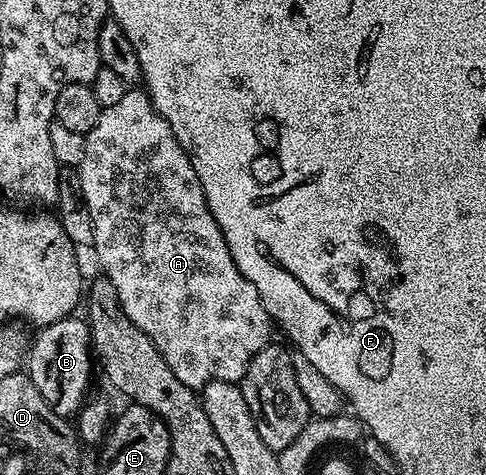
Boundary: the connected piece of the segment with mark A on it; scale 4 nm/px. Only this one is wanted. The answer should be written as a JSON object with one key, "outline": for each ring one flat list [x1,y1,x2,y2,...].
{"outline":[[130,90,122,94,122,98,115,106,101,108,98,126,90,130,85,136,86,154,82,158,80,167,80,181,82,194,86,206,90,210,90,218,94,226,94,242,92,248,104,267,103,275,114,286,116,297,120,303,120,310,124,316,142,330,154,342,154,346,162,354,166,366,174,370,174,378,182,382,182,386,190,386,193,390,203,390,210,382,230,382,235,384,243,381,246,366,273,339,274,325,268,317,266,306,262,306,262,298,258,298,258,290,246,278,242,278,242,270,234,266,234,258,230,258,230,246,226,246,226,238,222,238,222,230,218,230,218,222,214,222,214,214,210,214,206,194,202,190,202,182,198,182,198,174,194,174,194,166,190,166,190,158,182,150,178,138,174,138,174,130,160,116,159,110,152,104,152,100,144,90]]}

